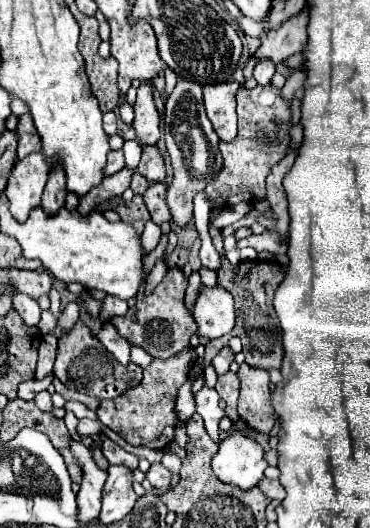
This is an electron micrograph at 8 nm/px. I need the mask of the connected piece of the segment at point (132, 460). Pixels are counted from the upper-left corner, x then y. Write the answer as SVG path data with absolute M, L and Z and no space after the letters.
M99 432L101 438L101 450L105 454L105 458L109 460L109 464L125 464L127 468L135 470L139 464L139 458L131 452L127 452L125 448L121 448L117 442L113 442L105 432Z

